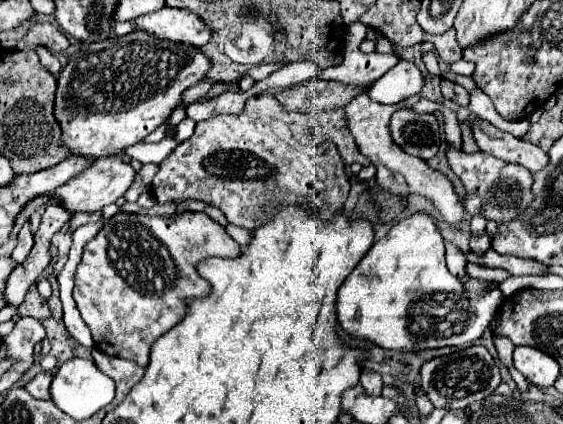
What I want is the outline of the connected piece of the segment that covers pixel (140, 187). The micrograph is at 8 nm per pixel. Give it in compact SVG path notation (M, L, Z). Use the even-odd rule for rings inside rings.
M143 164L141 170L137 172L135 182L133 182L131 188L125 192L125 198L127 198L129 202L137 202L137 198L139 198L143 192L149 192L151 180L153 180L153 176L157 174L157 170L159 170L157 164Z

